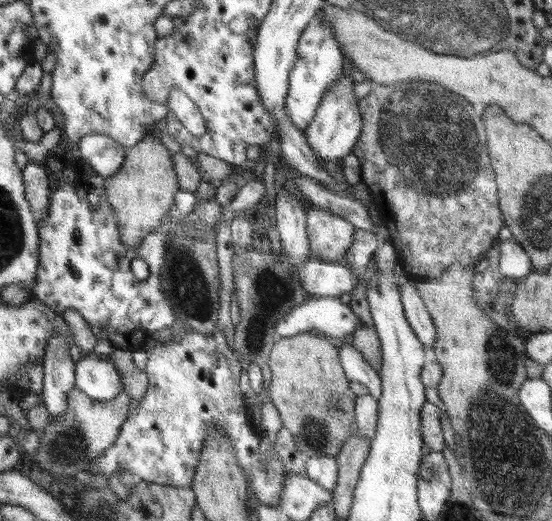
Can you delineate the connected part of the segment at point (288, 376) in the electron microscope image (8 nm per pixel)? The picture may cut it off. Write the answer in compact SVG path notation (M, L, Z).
M315 331L301 332L301 334L296 334L292 337L279 338L279 340L274 344L274 347L271 349L268 358L268 364L272 374L272 378L268 386L270 400L273 402L275 408L277 408L279 412L283 426L287 428L287 430L289 430L289 432L292 434L298 451L307 458L315 455L336 457L337 453L342 447L342 444L352 435L353 432L355 432L355 415L357 412L354 410L354 406L357 396L351 390L351 387L349 386L349 380L346 377L342 366L340 365L338 349L339 348L335 347L333 344L331 344L331 342L329 342L329 340L327 340L327 336L323 336L321 333Z

